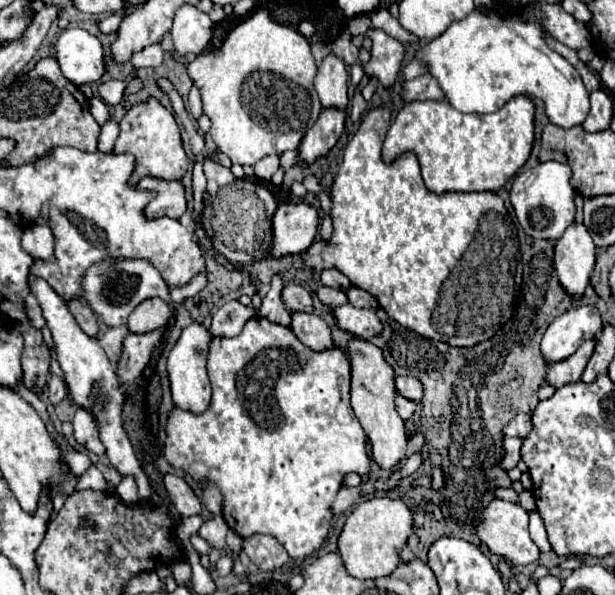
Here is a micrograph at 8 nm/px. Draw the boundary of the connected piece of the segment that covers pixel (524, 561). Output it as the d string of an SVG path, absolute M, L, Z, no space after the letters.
M493 499L481 513L481 521L475 523L477 537L487 545L487 549L495 555L505 557L511 565L529 565L539 559L541 551L529 537L529 515L527 511L513 501Z

